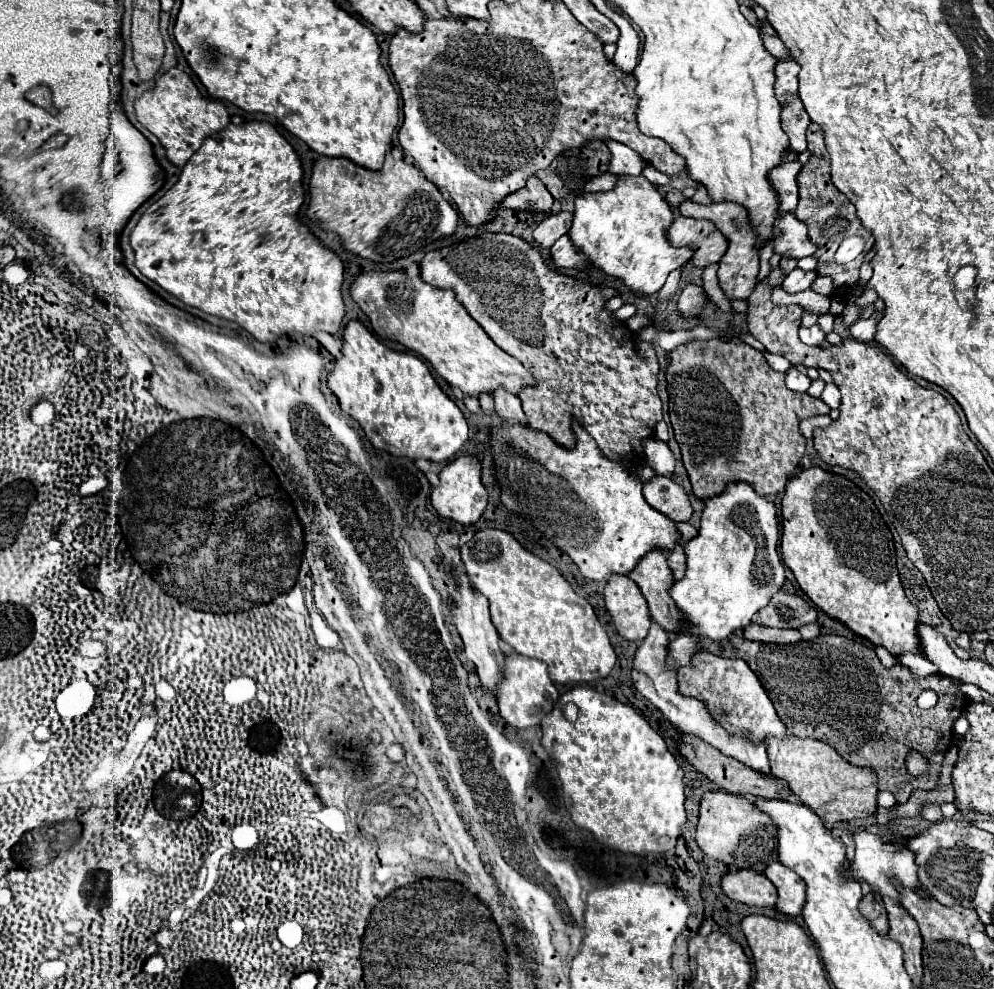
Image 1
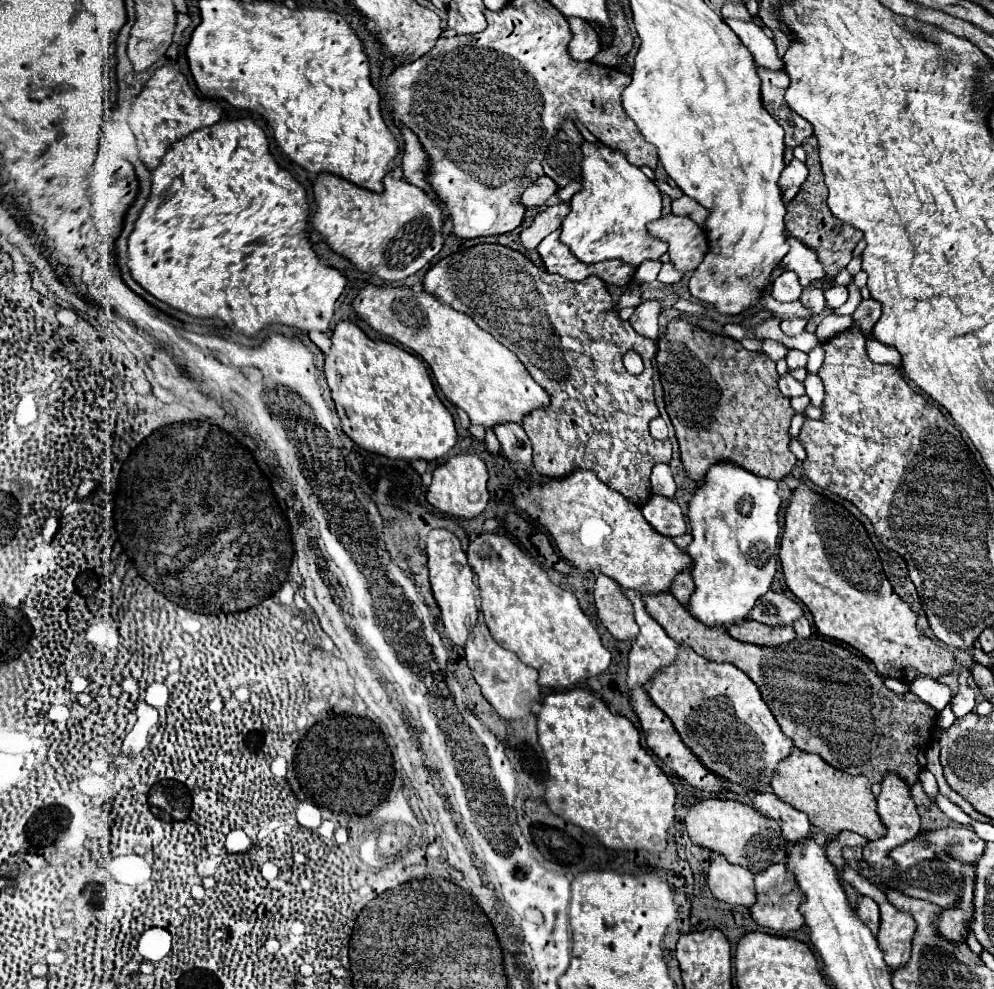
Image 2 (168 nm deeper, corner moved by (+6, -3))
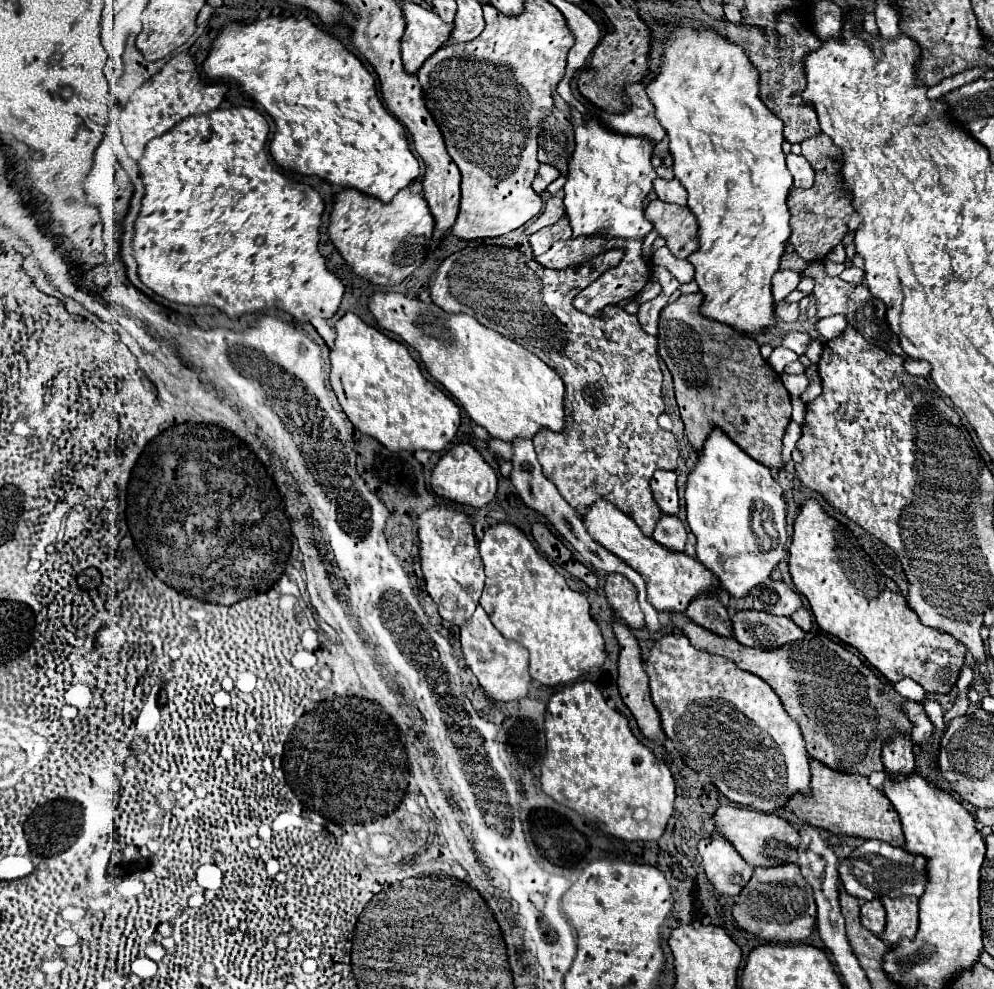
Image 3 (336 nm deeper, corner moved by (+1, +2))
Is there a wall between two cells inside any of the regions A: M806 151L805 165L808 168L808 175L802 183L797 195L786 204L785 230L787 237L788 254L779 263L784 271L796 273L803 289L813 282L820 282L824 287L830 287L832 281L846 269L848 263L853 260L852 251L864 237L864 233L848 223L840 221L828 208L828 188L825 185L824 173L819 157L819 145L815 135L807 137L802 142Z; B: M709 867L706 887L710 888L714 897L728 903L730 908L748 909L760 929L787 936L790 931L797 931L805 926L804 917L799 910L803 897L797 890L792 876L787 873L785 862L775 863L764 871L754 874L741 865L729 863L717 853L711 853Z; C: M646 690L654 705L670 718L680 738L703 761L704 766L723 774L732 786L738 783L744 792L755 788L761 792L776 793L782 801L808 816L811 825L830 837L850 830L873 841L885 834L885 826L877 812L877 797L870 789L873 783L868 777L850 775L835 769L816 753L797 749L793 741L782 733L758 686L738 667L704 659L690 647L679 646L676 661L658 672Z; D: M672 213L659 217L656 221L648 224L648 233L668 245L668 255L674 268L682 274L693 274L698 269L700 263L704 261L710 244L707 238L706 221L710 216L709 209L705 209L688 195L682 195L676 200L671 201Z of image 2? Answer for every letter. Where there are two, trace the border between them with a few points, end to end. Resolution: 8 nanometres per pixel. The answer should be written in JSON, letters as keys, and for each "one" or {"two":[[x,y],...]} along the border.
{"A":{"two":[[789,236],[794,236],[816,253],[822,265],[824,276],[831,281]]},"B":{"two":[[755,874],[753,880],[756,899],[748,909]]},"C":{"two":[[795,746],[777,763],[770,777],[769,785],[773,791]]},"D":{"two":[[671,214],[689,216],[706,232]]}}

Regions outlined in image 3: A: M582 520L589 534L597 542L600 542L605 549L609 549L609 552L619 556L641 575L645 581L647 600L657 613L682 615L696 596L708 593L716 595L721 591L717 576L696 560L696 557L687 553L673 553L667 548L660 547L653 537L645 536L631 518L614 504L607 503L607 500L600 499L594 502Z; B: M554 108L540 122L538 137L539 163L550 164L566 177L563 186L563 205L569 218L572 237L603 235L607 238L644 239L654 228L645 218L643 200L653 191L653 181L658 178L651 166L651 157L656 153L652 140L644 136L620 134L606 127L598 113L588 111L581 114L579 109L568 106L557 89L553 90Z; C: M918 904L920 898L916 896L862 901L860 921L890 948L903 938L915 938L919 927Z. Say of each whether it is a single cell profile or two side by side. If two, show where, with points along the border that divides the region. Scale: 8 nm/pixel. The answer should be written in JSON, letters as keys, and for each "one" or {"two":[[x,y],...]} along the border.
{"A":"one","B":{"two":[[570,107],[569,121],[573,126],[574,147],[568,159],[565,171],[566,176]]},"C":{"two":[[881,899],[880,902],[885,911],[885,924],[881,932],[882,938]]}}

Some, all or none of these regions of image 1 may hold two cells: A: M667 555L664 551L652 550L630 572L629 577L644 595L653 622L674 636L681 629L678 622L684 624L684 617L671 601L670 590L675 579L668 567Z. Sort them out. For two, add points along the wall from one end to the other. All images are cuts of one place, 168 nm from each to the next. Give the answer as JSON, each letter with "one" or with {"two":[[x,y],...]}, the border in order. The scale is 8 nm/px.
{"A":"one"}

